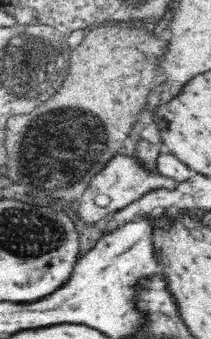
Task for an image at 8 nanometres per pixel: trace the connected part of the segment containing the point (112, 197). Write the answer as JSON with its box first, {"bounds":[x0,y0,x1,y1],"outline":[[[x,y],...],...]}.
{"bounds":[76,150,179,223],"outline":[[[124,150],[115,153],[101,171],[97,171],[91,177],[83,195],[80,197],[80,205],[76,207],[82,221],[91,223],[100,223],[100,220],[109,213],[109,211],[119,211],[127,207],[130,203],[139,201],[147,192],[157,191],[158,189],[174,190],[179,181],[165,177],[159,172],[145,169],[137,156],[126,155]]]}

